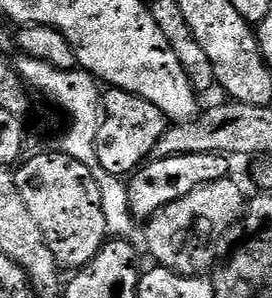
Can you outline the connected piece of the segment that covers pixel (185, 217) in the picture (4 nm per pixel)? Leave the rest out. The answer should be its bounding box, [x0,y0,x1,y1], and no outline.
[145,177,247,275]

